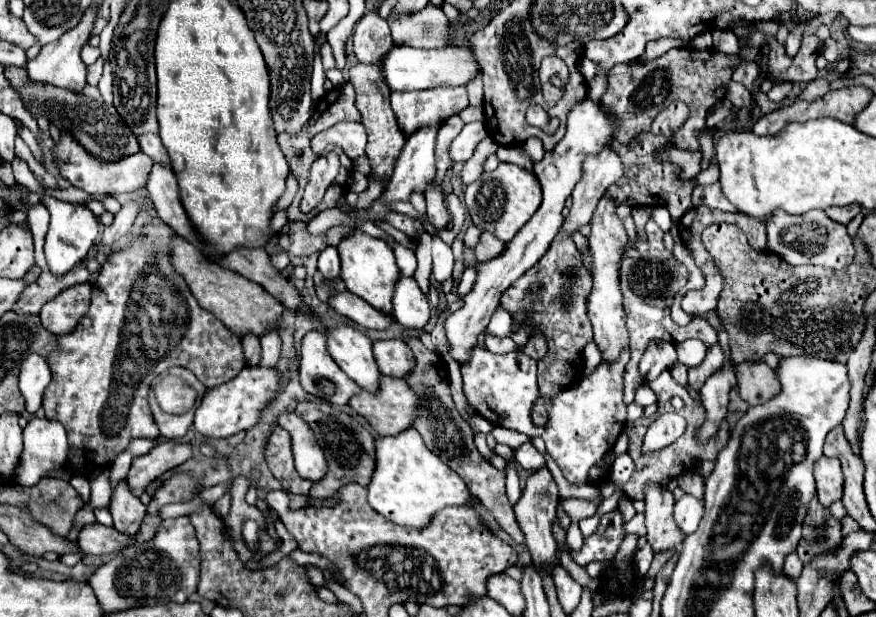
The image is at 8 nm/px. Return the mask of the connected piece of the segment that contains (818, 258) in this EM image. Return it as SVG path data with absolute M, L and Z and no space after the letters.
M776 211L766 223L768 229L768 249L786 259L792 267L798 265L820 265L830 269L844 269L854 259L852 237L846 233L846 225L832 221L824 211L808 211L804 215L788 215Z

